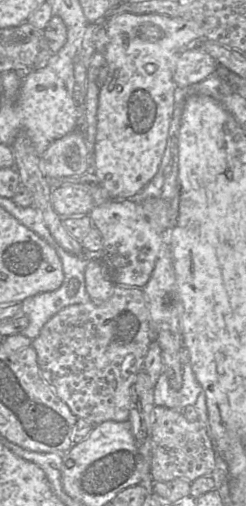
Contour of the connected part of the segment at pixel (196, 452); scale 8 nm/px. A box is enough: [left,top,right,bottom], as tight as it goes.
[150,406,216,483]

